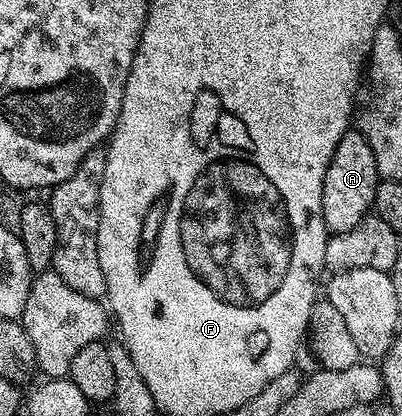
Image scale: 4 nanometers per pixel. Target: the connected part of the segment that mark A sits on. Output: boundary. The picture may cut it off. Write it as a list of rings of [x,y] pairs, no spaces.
[[[356,128],[347,130],[344,136],[340,136],[340,144],[336,144],[336,152],[332,152],[328,172],[324,172],[322,215],[330,234],[348,232],[348,228],[356,228],[360,220],[368,217],[374,205],[379,181],[376,156],[372,156],[372,148],[368,148],[368,140],[364,140],[364,136]]]

